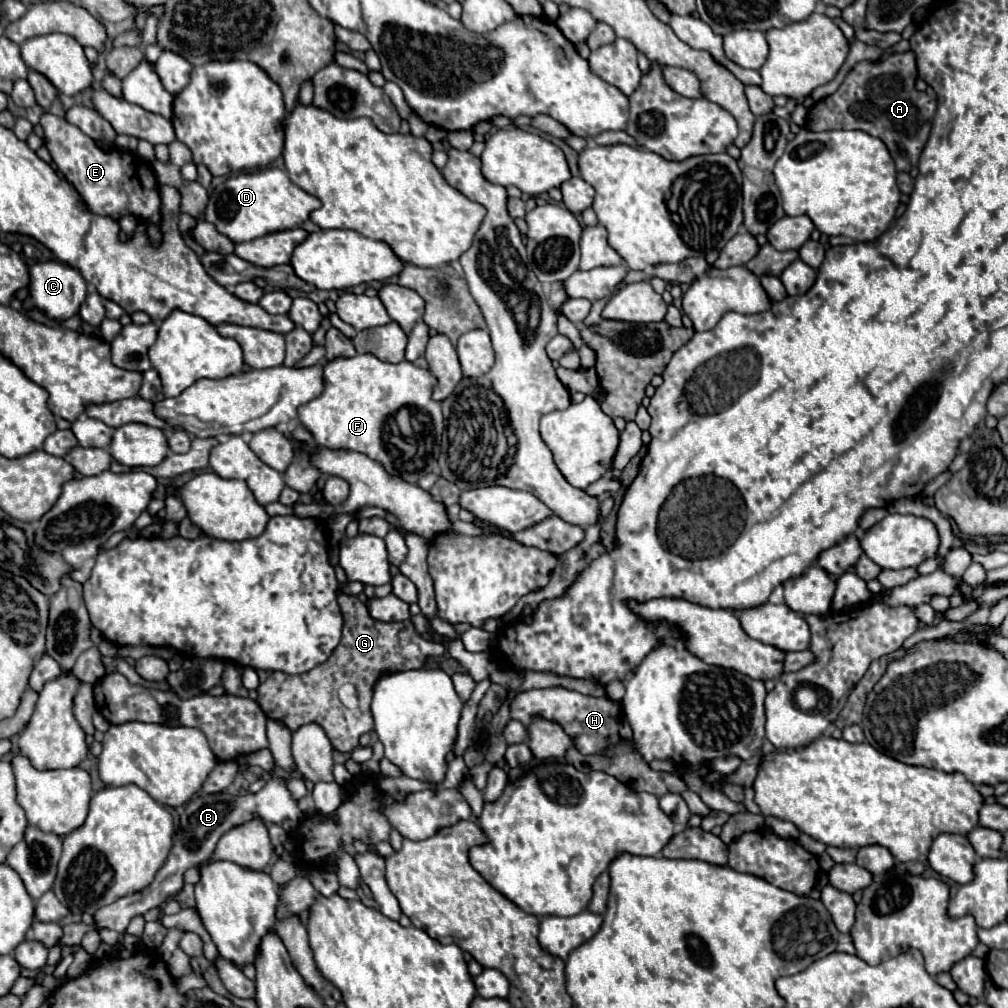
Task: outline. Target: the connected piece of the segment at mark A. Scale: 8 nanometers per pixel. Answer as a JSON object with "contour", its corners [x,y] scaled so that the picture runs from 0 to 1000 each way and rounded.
{"contour":[[[906,52],[884,54],[876,62],[852,62],[836,79],[832,89],[807,105],[801,115],[801,127],[818,129],[856,129],[878,141],[892,171],[902,171],[912,159],[922,137],[924,117],[930,109],[928,97],[908,87],[910,60]]]}

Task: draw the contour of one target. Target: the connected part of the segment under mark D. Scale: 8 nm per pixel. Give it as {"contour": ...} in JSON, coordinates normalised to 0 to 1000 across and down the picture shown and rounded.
{"contour":[[[263,167],[249,173],[229,175],[225,181],[217,183],[209,190],[207,202],[199,212],[199,216],[209,220],[215,226],[215,230],[223,232],[235,242],[235,240],[253,238],[269,230],[295,226],[307,216],[309,208],[314,208],[314,206],[316,206],[316,198],[305,192],[303,188],[299,188],[297,185],[293,185],[285,177],[283,169]]]}

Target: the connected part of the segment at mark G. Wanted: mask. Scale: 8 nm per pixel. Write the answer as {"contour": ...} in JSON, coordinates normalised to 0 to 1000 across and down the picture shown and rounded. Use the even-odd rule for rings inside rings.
{"contour":[[[336,589],[334,599],[340,609],[340,631],[330,649],[324,653],[324,657],[313,661],[311,665],[303,669],[283,669],[283,667],[269,667],[269,671],[257,679],[255,683],[255,696],[265,708],[265,712],[281,714],[281,718],[293,726],[295,722],[303,718],[316,718],[324,732],[328,734],[330,742],[346,748],[356,740],[356,732],[362,726],[370,724],[370,712],[368,712],[368,692],[370,692],[370,681],[374,673],[388,667],[400,667],[400,665],[416,665],[422,661],[422,655],[426,651],[438,651],[441,647],[438,637],[422,635],[414,629],[408,615],[400,617],[378,617],[366,611],[364,599],[354,591]],[[418,641],[418,655],[412,649],[412,643]],[[340,679],[350,679],[356,688],[356,700],[352,704],[346,704],[338,698],[334,685]]]}

